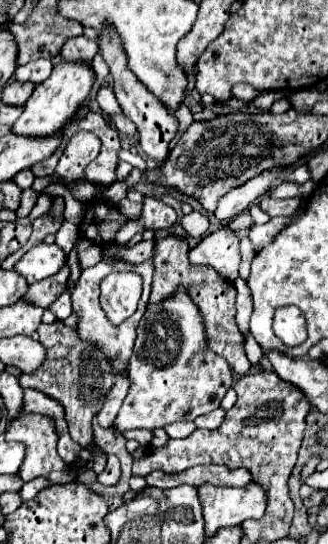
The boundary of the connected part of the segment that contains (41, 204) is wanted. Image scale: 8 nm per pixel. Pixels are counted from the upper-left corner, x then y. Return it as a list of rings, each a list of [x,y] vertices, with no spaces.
[[[41,194],[37,198],[36,205],[27,217],[17,217],[16,222],[22,225],[32,225],[34,220],[46,213],[51,206],[51,197],[48,194]]]

